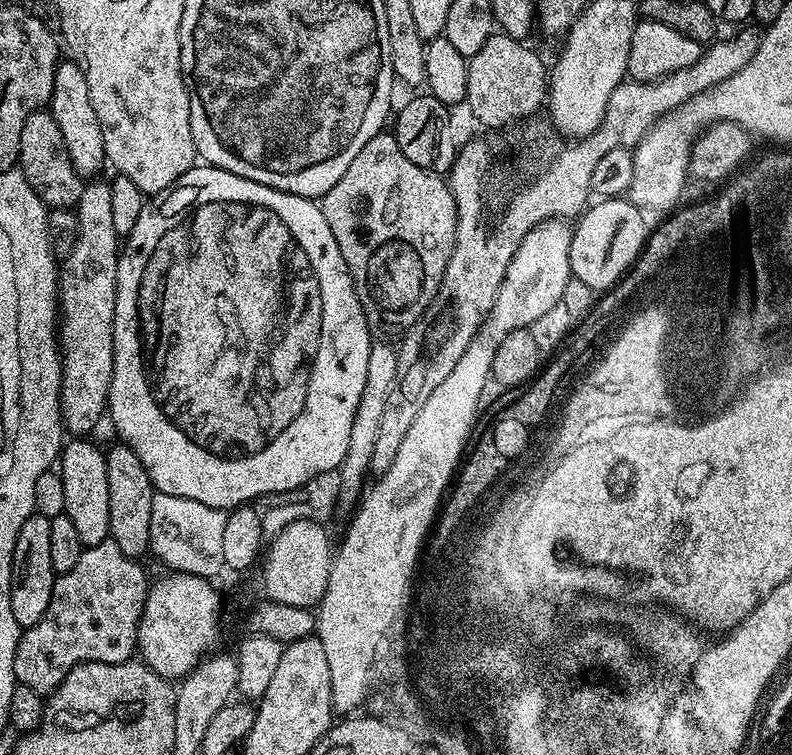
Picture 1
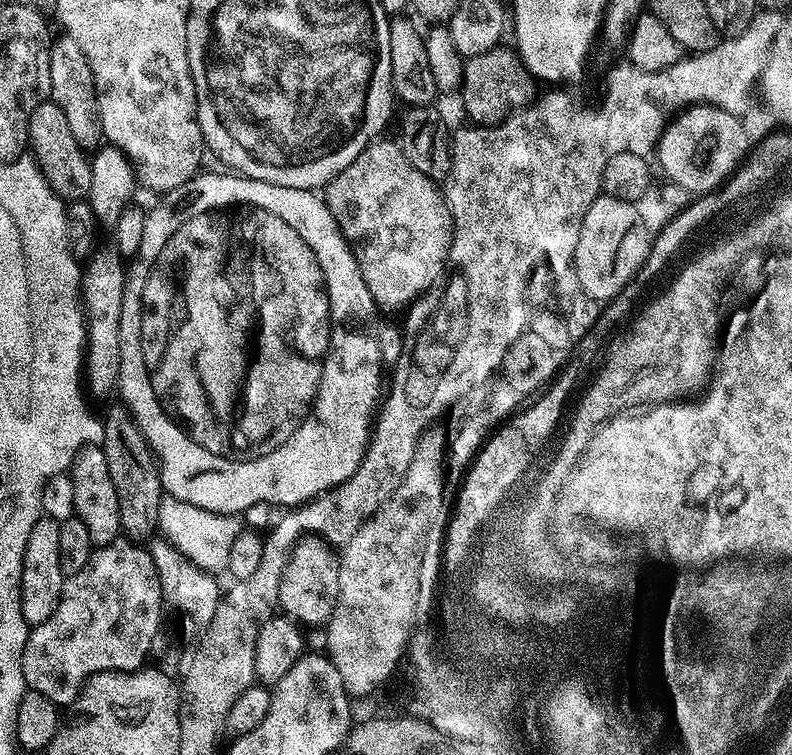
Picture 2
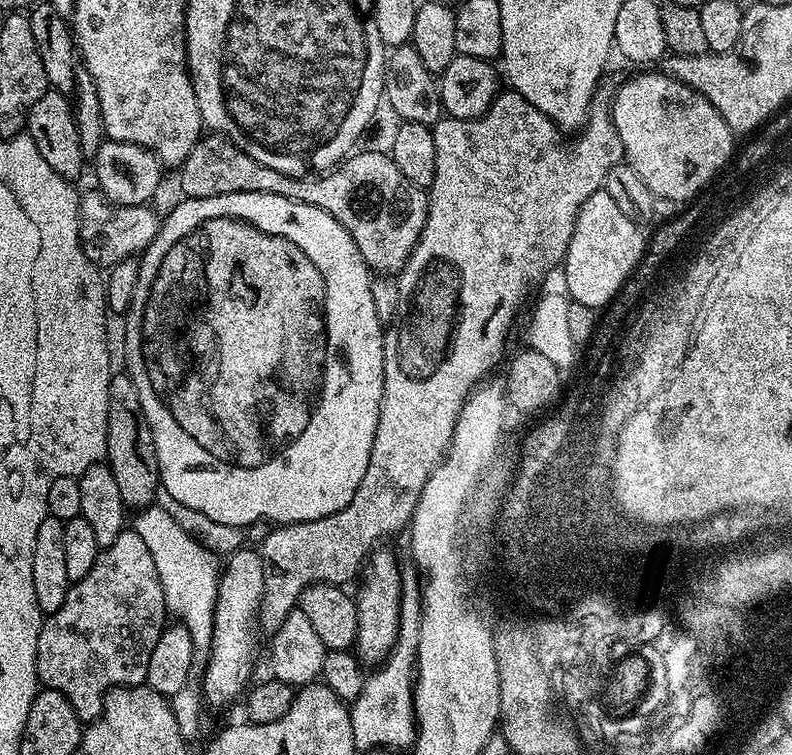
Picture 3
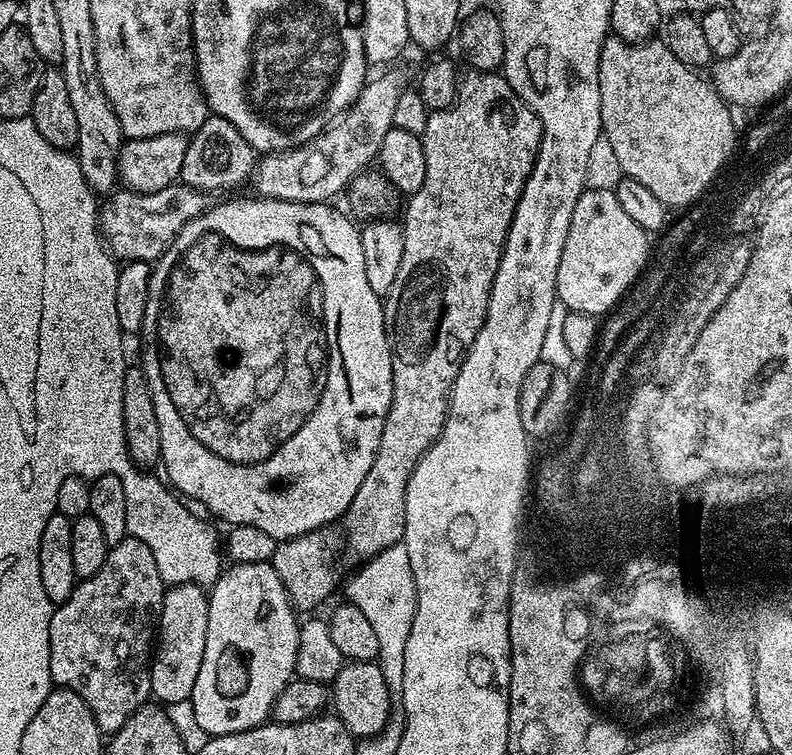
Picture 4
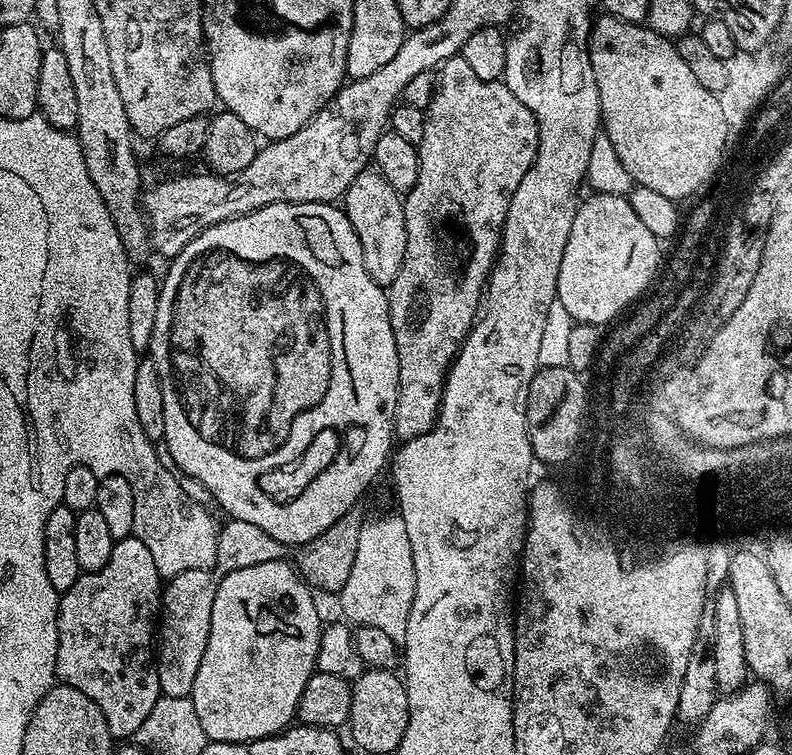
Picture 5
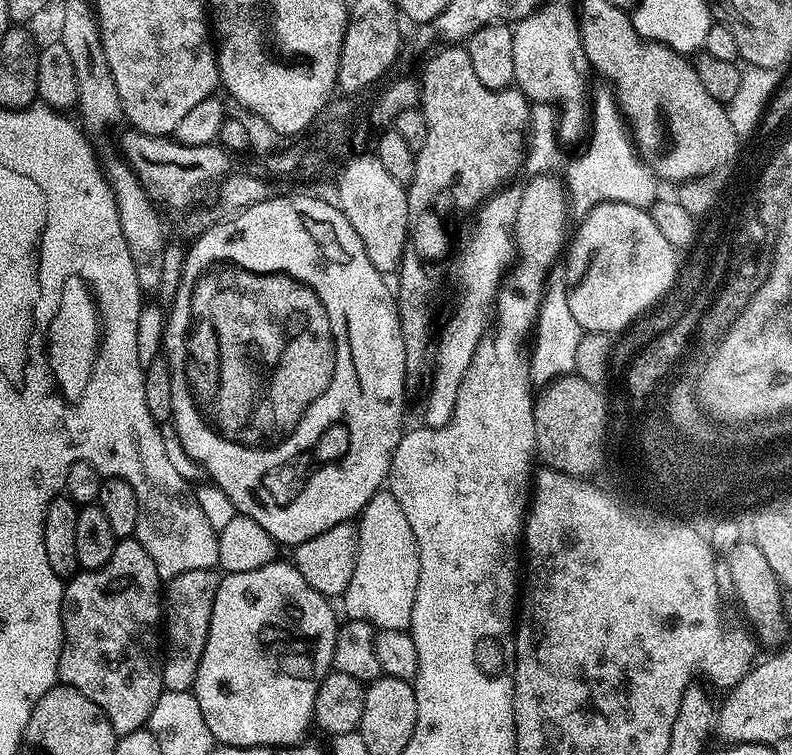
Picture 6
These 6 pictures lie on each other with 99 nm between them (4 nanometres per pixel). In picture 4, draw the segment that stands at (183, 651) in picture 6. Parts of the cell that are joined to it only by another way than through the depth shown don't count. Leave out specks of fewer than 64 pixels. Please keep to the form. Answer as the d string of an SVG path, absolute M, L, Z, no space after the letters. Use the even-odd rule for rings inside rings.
M174 584L164 593L163 608L149 668L151 697L161 705L182 704L191 699L195 679L206 644L206 623L209 621L209 593L203 584Z

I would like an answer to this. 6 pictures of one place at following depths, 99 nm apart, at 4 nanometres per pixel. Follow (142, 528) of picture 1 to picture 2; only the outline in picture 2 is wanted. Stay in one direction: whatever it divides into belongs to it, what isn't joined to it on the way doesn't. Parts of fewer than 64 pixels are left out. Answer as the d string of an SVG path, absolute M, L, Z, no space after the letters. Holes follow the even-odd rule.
M123 402L115 403L102 412L102 447L106 454L106 467L110 470L114 490L118 490L118 510L123 535L133 541L144 542L150 532L157 531L158 506L162 495L160 469L156 457L152 455L152 448L132 418L132 412Z

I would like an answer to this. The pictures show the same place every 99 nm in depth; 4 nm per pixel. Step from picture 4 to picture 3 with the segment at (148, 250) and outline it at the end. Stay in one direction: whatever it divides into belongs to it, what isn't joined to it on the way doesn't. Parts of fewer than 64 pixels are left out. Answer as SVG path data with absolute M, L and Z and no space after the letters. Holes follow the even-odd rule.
M85 191L80 198L80 245L86 258L90 258L97 268L109 270L128 256L139 257L148 249L150 242L154 242L161 217L156 216L148 204L112 204L100 191L91 191Z

